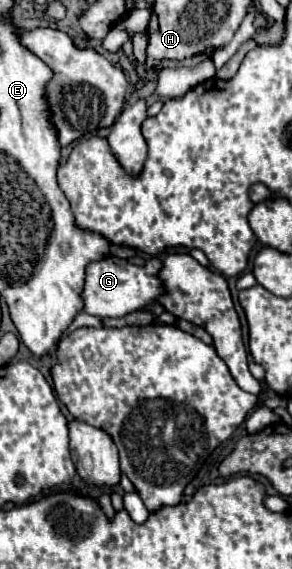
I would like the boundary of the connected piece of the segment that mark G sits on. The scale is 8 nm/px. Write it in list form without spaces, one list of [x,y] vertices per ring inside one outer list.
[[[107,256],[103,260],[91,262],[85,270],[85,286],[83,286],[83,310],[91,316],[125,316],[133,310],[139,310],[153,302],[161,292],[161,282],[157,278],[157,272],[161,270],[161,260],[151,258],[145,266],[133,266],[127,260],[117,260],[113,256]]]

